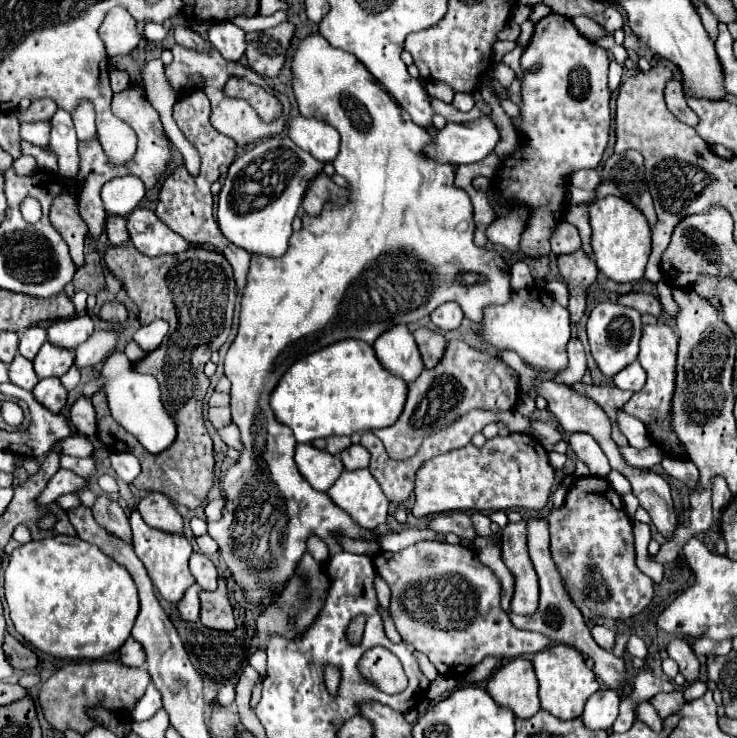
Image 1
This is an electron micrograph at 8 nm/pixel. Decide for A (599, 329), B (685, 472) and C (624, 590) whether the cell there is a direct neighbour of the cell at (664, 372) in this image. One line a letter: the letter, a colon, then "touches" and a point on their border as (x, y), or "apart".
A: touches (639, 342)
B: touches (675, 456)
C: apart

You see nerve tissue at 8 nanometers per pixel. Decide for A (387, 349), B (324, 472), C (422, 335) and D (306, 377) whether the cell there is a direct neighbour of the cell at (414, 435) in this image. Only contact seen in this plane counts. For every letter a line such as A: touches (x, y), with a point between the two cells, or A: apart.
A: touches (417, 377)
B: apart
C: touches (440, 358)
D: touches (400, 414)

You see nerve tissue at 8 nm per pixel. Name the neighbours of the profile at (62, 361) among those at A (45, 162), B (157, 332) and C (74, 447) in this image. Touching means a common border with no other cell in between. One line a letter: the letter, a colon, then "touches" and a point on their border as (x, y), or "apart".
A: apart
B: apart
C: apart

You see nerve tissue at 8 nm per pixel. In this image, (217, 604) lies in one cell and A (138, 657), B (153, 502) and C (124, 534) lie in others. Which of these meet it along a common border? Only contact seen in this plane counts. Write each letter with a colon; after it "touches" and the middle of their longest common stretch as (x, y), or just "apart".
A: apart
B: apart
C: apart

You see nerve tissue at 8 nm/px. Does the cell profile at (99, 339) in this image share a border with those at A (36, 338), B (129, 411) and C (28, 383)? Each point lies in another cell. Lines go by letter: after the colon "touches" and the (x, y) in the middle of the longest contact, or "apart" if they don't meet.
A: apart
B: touches (109, 355)
C: apart

